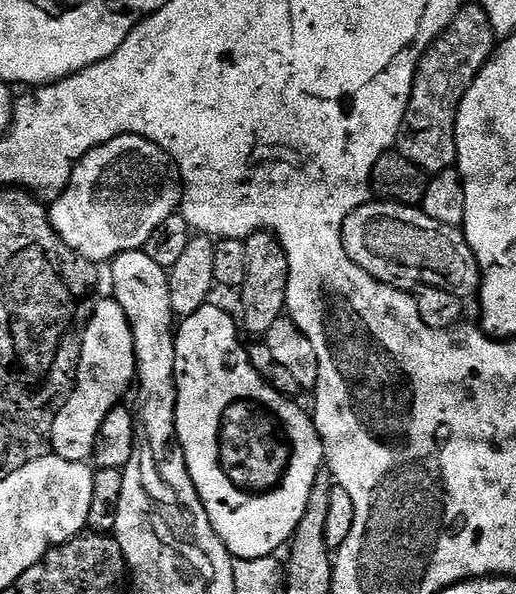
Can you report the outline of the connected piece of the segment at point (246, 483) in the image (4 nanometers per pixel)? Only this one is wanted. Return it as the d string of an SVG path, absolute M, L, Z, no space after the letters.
M207 304L199 308L190 318L184 319L176 327L175 337L175 380L177 381L177 442L183 448L187 468L191 480L201 497L203 508L223 544L229 549L234 559L238 558L267 558L276 555L276 550L286 545L292 538L295 528L299 528L299 520L303 520L303 512L307 512L307 500L311 500L311 488L315 484L317 474L323 469L325 449L321 446L321 437L317 426L313 423L310 411L305 410L291 398L285 398L274 386L270 386L261 373L256 370L249 359L248 349L241 347L242 335L239 333L238 323L225 310L220 310L214 304Z

